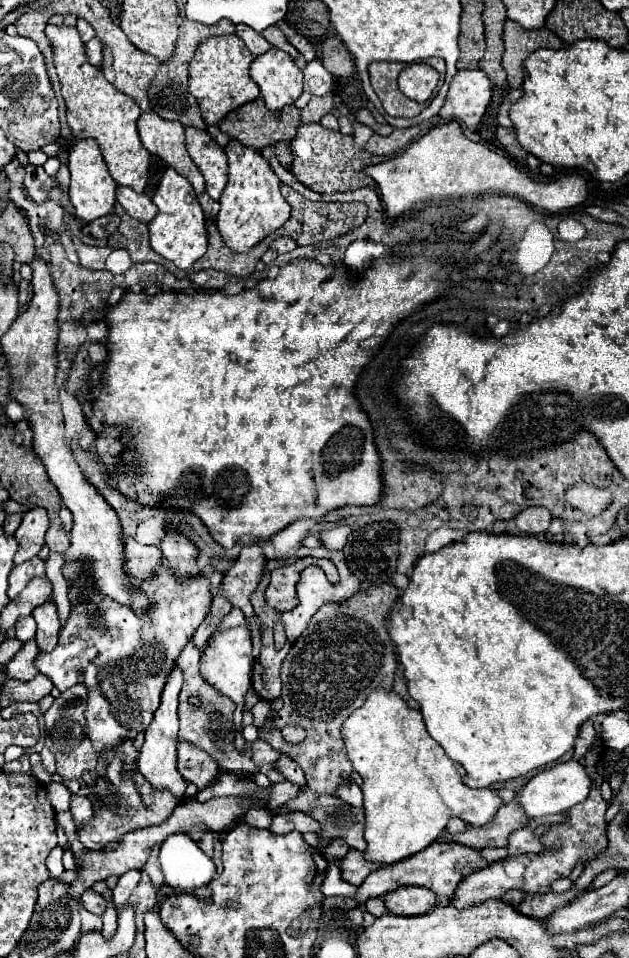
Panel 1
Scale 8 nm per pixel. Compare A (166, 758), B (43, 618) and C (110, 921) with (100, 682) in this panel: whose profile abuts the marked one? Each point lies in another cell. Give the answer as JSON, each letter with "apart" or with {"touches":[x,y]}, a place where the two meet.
{"A":{"touches":[159,697]},"B":{"touches":[55,645]},"C":"apart"}

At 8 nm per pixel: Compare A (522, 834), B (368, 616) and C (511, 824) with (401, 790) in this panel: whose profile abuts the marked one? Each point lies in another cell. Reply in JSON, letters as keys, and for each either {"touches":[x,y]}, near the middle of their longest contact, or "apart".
{"A":"apart","B":{"touches":[350,715]},"C":{"touches":[489,821]}}

